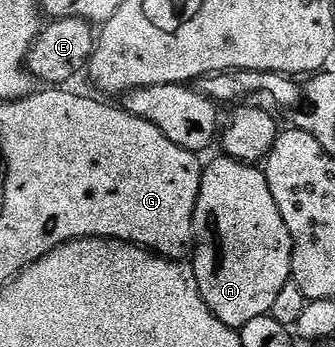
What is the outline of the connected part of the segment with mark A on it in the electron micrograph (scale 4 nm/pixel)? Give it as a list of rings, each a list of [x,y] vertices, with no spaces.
[[[229,157],[221,158],[214,159],[211,163],[207,162],[202,172],[200,197],[196,201],[196,213],[194,214],[192,266],[196,273],[196,285],[200,289],[200,297],[204,297],[208,309],[212,309],[212,313],[216,313],[216,317],[220,321],[224,321],[224,325],[241,329],[244,325],[248,325],[248,321],[256,321],[256,317],[264,317],[270,314],[276,296],[280,294],[280,289],[284,289],[284,285],[291,282],[290,270],[292,269],[292,249],[294,246],[292,245],[292,237],[288,233],[288,225],[284,225],[284,217],[280,217],[280,209],[276,209],[276,201],[272,201],[272,189],[268,189],[265,170],[253,163],[242,163],[238,159]]]

